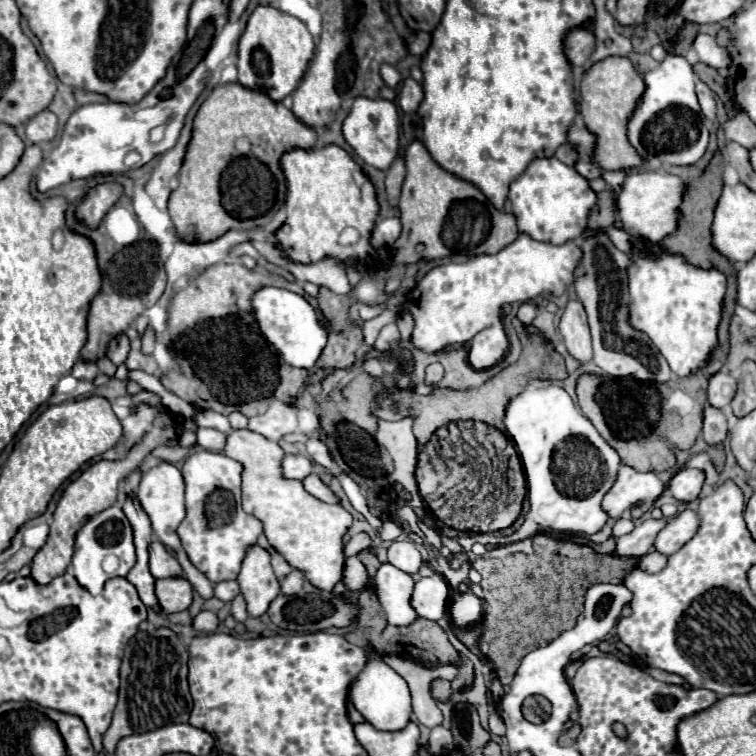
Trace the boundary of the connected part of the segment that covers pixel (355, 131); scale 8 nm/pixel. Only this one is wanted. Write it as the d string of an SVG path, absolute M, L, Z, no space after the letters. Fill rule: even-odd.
M358 97L348 113L348 117L342 123L342 133L346 143L356 151L356 155L366 163L376 169L386 171L392 161L398 155L398 109L392 101L386 99L368 99L368 97Z

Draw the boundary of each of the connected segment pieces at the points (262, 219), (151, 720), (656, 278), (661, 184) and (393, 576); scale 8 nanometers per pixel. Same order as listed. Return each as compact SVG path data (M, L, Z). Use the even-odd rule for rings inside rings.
M240 83L216 85L214 91L208 95L208 99L202 103L202 107L194 119L192 141L188 145L188 151L184 157L184 167L180 169L180 177L178 177L180 185L170 195L168 213L176 225L176 235L186 237L186 231L190 227L194 227L196 235L200 235L202 241L210 241L230 229L250 231L282 225L286 221L282 202L284 193L286 193L286 185L284 185L284 175L278 167L278 161L280 161L282 153L292 147L294 149L296 147L312 149L316 145L316 139L318 139L318 133L312 127L302 123L290 109L284 107L284 103L274 103L274 99L270 99L266 93L250 91L248 87L242 87ZM238 137L250 139L252 151L248 151L248 155L240 155L234 149L234 141Z
M170 629L138 631L126 645L120 667L118 705L114 709L112 725L104 733L104 751L114 753L122 737L146 733L170 723L188 723L192 711L192 697L186 681L188 645Z
M662 251L660 257L656 259L636 255L632 265L628 267L628 279L630 279L630 323L636 329L648 333L648 337L666 357L672 373L684 377L696 371L698 367L702 367L706 363L708 353L716 347L716 327L720 323L720 305L726 293L726 277L716 269L708 269L708 271L698 269L694 265L688 265L684 257ZM704 301L706 301L706 309L694 309Z
M656 171L630 173L624 179L622 191L618 195L618 217L620 217L622 229L642 239L644 243L662 241L666 235L670 235L676 229L682 191L684 191L684 183L674 175L662 175Z
M384 561L376 571L376 585L378 599L390 625L410 625L418 617L410 607L410 593L414 587L412 575L406 575L406 571L398 571L398 567Z

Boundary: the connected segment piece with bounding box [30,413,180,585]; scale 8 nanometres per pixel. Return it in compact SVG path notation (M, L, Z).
M160 413L152 431L148 431L142 441L130 449L130 453L126 455L126 459L122 461L98 461L94 465L90 465L78 479L74 479L62 493L62 499L58 501L58 507L54 511L54 521L50 525L50 535L48 535L48 541L44 543L44 547L34 555L32 559L32 573L30 577L40 583L40 585L46 585L50 583L54 577L58 575L64 575L68 565L70 565L70 559L72 559L72 551L74 551L74 535L76 531L96 513L104 511L106 507L110 507L114 501L116 501L116 495L118 495L118 483L120 479L124 479L130 471L134 471L136 467L140 467L142 459L152 451L156 449L158 445L174 445L178 441L178 433L176 433L176 425L180 429L180 423L176 419L176 415L170 415L170 413Z

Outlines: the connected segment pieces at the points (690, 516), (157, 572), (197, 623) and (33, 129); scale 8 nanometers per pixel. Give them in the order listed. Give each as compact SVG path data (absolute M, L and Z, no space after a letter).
M686 509L682 513L678 513L672 521L668 521L668 525L656 535L654 541L654 549L666 557L674 555L674 551L678 551L686 541L690 541L694 537L698 529L698 517L694 511Z
M152 541L150 545L150 573L154 579L172 579L182 577L182 567L174 555L160 543Z
M200 611L194 619L192 619L192 625L196 631L200 633L214 633L216 627L218 627L218 617L216 613L212 611Z
M46 109L26 123L26 137L30 143L40 145L40 143L52 141L56 137L56 127L58 127L56 115Z

